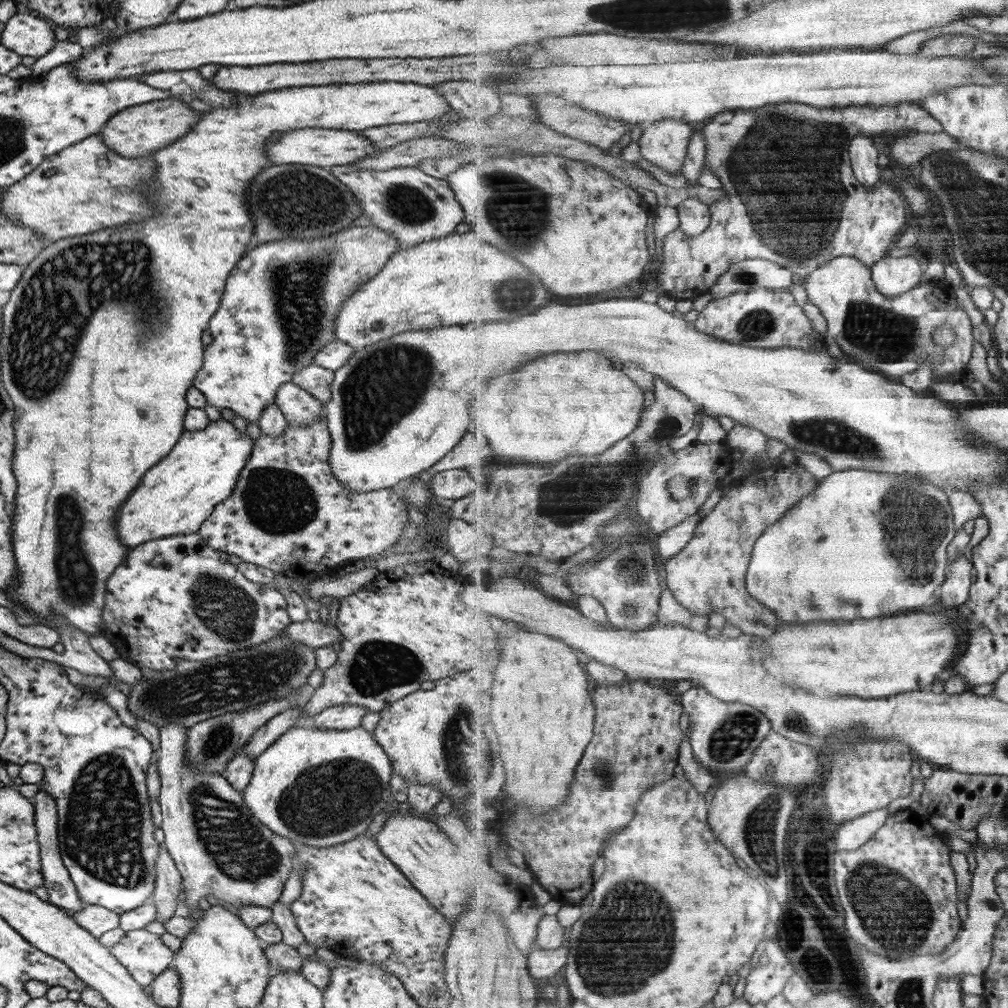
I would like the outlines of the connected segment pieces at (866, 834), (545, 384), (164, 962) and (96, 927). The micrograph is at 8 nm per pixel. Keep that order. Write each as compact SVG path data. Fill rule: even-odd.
M884 808L844 822L836 835L838 850L850 851L861 848L874 838L890 815L889 808Z
M577 351L577 352L556 352L544 354L543 356L532 360L523 366L517 372L511 374L503 374L492 380L492 387L489 388L488 394L484 394L482 390L476 390L473 397L469 397L469 404L474 404L473 408L473 424L468 424L467 431L475 432L475 434L483 435L483 432L489 436L489 442L493 444L494 463L509 463L507 458L517 462L559 462L563 458L569 456L597 456L609 448L613 448L615 442L627 438L629 434L633 434L640 426L640 416L645 409L645 392L644 390L627 374L625 368L617 369L613 366L613 362L597 351ZM489 406L489 424L485 424L485 408Z
M145 929L125 931L109 952L129 972L131 979L146 989L174 960L174 953L161 943L161 938Z
M84 905L72 919L91 936L98 939L103 933L118 927L118 913L97 905Z

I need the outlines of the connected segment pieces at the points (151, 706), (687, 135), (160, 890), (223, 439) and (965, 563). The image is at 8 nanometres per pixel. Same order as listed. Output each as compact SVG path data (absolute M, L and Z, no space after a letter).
M281 632L267 642L225 656L206 661L178 661L173 670L144 670L141 678L129 686L127 708L134 718L157 728L167 723L179 723L189 728L212 716L281 698L289 691L295 692L316 668L314 650L292 642Z
M667 119L648 124L639 140L641 155L667 172L680 173L694 133L685 121Z
M162 843L155 857L156 875L151 894L156 915L154 920L163 924L171 915L179 913L178 894L181 892L181 877L165 845Z
M227 415L218 421L209 421L200 431L183 430L167 456L145 472L141 484L129 494L129 498L121 506L117 516L117 536L121 544L127 544L127 548L131 550L147 540L198 533L199 526L211 515L213 507L231 495L237 477L251 455L253 443L246 432L238 432L233 427Z
M964 555L950 563L950 573L947 575L945 584L941 585L941 601L947 606L947 610L953 611L969 600L970 589L973 586L973 580L971 580L973 567L972 560L965 558Z

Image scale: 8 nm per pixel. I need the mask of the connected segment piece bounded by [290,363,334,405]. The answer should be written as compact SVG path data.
M311 363L299 372L294 372L291 382L309 392L319 402L325 405L330 401L330 384L334 377L334 370L324 369Z

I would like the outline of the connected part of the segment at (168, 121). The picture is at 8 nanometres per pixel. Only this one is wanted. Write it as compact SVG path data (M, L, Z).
M171 98L136 104L117 112L107 120L105 128L99 133L101 140L107 148L129 158L149 154L172 143L175 138L190 132L191 126L197 122L197 112L191 110L188 104L183 104L183 100L179 102L177 98Z

